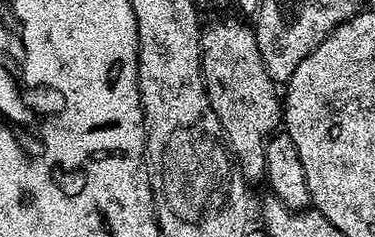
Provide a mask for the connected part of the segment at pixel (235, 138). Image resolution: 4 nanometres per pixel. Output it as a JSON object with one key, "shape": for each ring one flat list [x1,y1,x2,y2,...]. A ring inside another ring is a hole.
{"shape":[[235,18,216,19,209,27,207,24,203,28,200,37,200,68,204,74,208,100,218,117,220,128,224,131,224,141,234,156,235,166,239,167,249,184,255,185,264,179,268,137,277,134,282,123,282,99,278,94,277,84,272,82,270,73,266,73,266,65,262,65,262,53,258,53,255,30,249,24,247,27,243,18]]}

